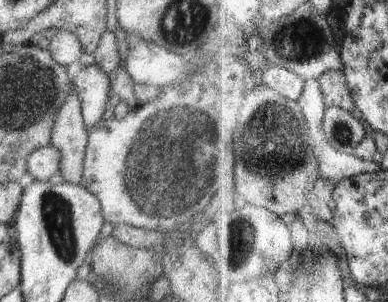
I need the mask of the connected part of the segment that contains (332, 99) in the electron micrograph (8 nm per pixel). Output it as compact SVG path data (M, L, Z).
M345 70L328 71L322 75L321 81L328 107L339 106L347 111L358 113L358 105L349 87Z

